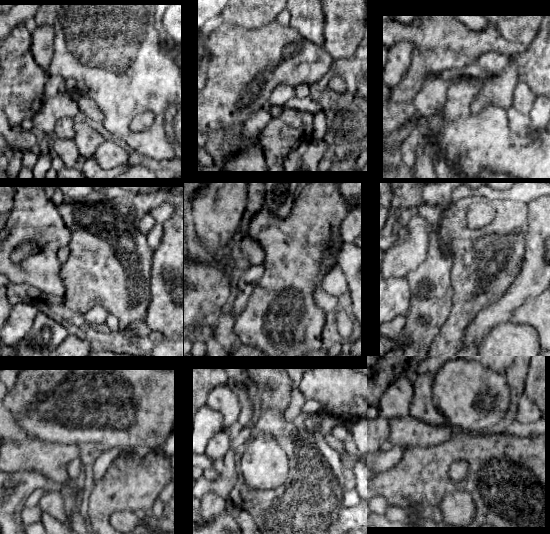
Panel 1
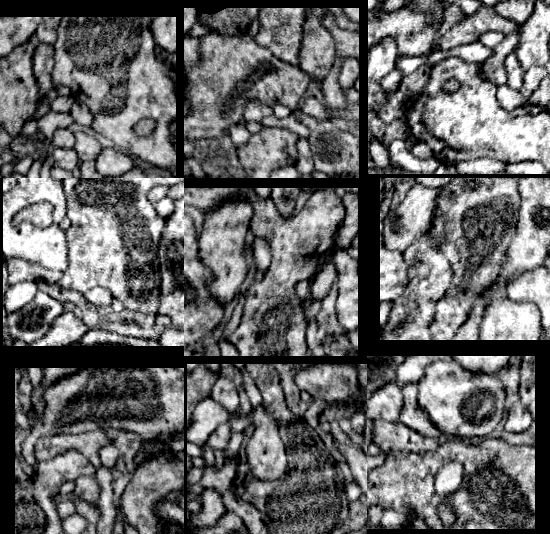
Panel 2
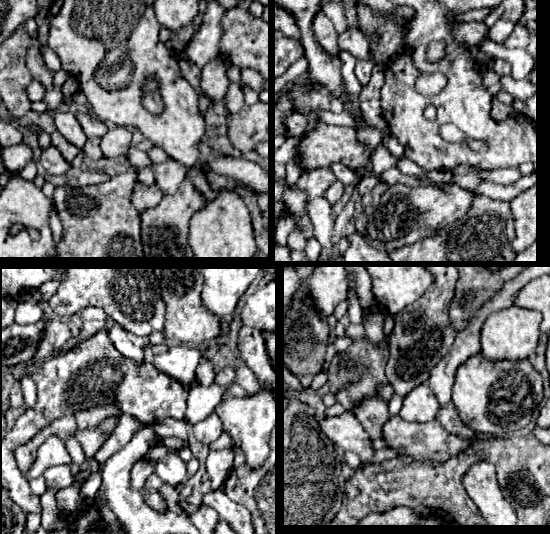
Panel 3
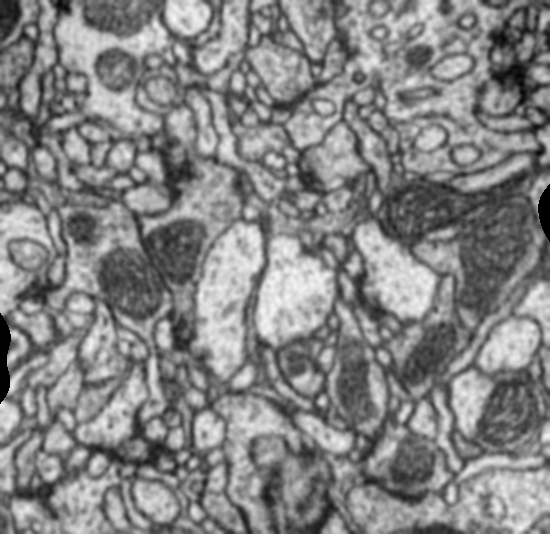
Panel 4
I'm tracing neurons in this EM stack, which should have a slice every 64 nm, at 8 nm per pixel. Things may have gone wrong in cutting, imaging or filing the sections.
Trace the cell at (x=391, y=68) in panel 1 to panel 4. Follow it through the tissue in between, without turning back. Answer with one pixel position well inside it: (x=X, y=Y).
(x=365, y=98)

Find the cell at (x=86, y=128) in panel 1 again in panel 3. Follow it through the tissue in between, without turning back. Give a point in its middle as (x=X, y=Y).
(x=94, y=128)

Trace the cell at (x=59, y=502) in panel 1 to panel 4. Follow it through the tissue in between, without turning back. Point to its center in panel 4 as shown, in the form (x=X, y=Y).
(x=50, y=468)

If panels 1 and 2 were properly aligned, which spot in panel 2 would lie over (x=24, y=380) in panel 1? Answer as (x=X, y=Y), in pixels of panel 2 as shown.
(x=49, y=373)

